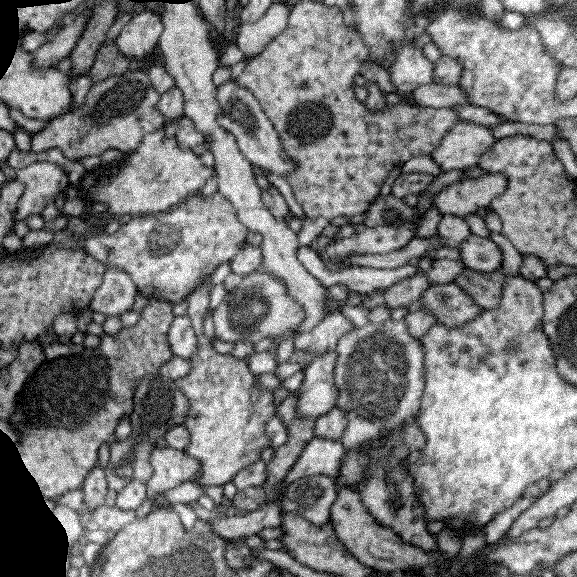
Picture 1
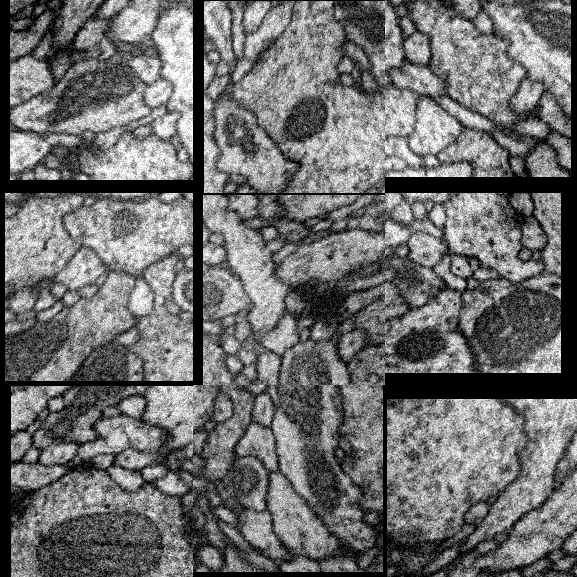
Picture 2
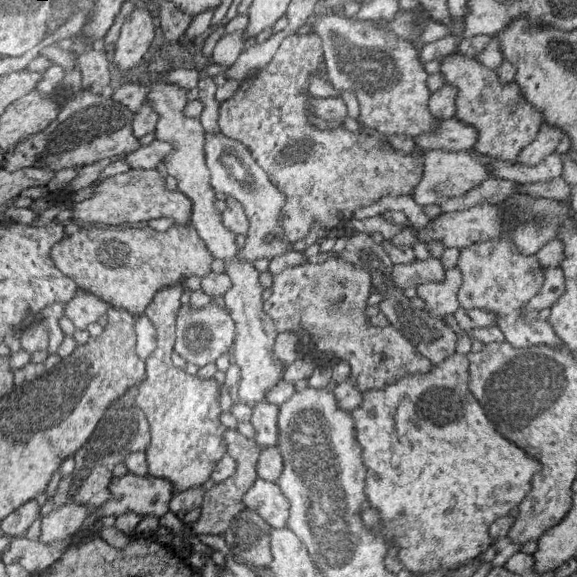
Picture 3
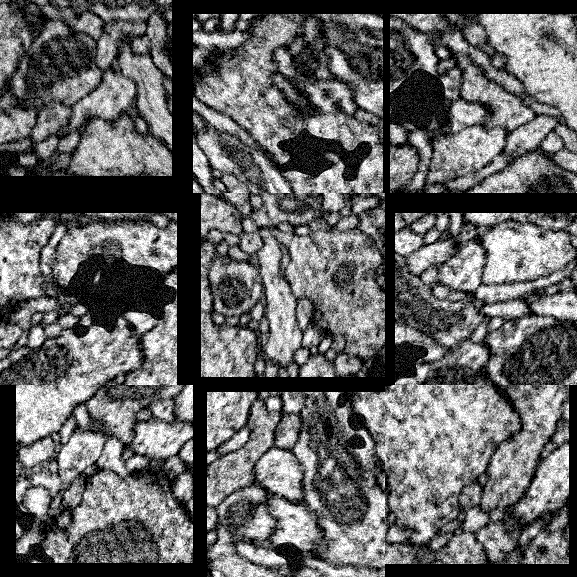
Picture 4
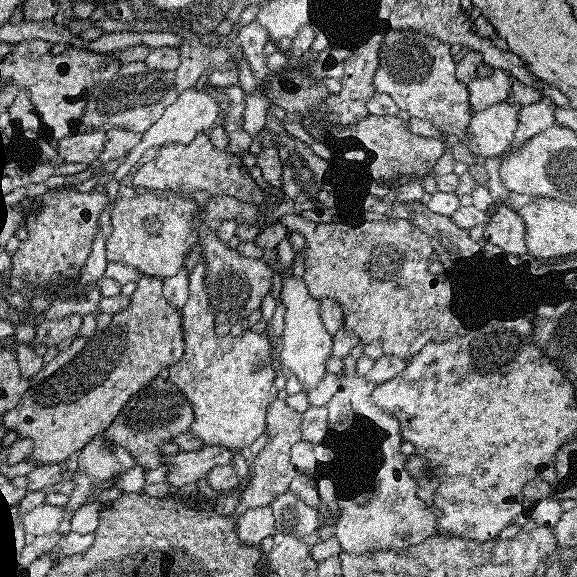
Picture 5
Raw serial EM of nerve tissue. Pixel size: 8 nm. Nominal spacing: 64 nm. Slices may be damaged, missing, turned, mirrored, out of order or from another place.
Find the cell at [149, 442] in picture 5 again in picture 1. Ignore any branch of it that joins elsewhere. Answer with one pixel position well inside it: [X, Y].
[159, 403]

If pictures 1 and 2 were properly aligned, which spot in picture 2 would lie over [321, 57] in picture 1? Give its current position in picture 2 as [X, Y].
[315, 49]

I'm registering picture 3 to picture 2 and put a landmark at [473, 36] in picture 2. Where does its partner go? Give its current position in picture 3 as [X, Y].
[496, 79]

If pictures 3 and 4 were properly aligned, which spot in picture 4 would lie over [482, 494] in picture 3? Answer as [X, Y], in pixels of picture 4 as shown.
[454, 454]

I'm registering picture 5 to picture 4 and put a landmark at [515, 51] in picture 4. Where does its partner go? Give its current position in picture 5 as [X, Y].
[512, 31]

